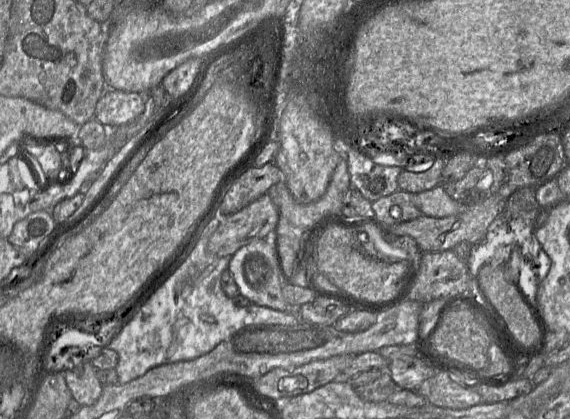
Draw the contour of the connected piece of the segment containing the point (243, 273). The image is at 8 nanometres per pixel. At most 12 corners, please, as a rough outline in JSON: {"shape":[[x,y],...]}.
{"shape":[[275,233],[238,249],[228,269],[253,304],[299,316],[282,294]]}

